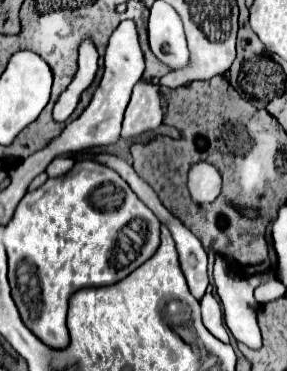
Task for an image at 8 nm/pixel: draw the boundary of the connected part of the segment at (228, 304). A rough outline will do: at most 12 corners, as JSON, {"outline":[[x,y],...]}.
{"outline":[[215,255],[215,285],[233,337],[261,347],[257,299]]}

